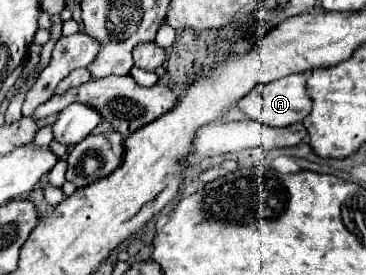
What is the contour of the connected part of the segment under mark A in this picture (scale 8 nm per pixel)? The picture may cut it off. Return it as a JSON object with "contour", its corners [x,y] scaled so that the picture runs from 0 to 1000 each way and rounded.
{"contour":[[[828,265],[817,273],[790,273],[773,280],[762,295],[730,302],[730,309],[708,309],[691,331],[680,331],[680,345],[658,353],[648,367],[648,389],[691,440],[735,455],[735,462],[779,462],[779,455],[801,455],[833,433],[833,418],[844,418],[850,404],[850,360],[839,345],[839,316],[833,316],[839,280]]]}

